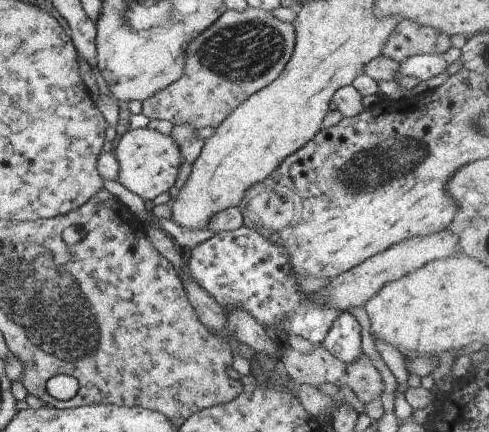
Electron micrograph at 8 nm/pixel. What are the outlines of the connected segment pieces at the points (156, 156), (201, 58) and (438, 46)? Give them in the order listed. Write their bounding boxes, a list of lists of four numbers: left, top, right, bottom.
[[114,127,184,201],[141,7,295,129],[382,20,451,63]]

